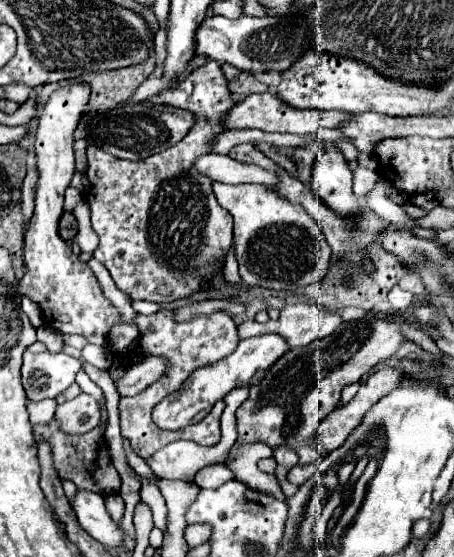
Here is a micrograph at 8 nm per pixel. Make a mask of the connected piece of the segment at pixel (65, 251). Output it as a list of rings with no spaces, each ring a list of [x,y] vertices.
[[[71,84],[51,94],[43,106],[37,128],[35,156],[37,156],[37,196],[35,212],[25,232],[25,266],[27,274],[19,282],[21,294],[29,296],[43,310],[43,324],[61,334],[85,336],[91,344],[105,346],[109,330],[119,324],[121,316],[117,308],[103,296],[97,276],[91,268],[71,252],[71,246],[59,236],[59,218],[63,214],[63,194],[71,184],[75,172],[73,154],[73,132],[87,106],[89,88],[87,84]]]

